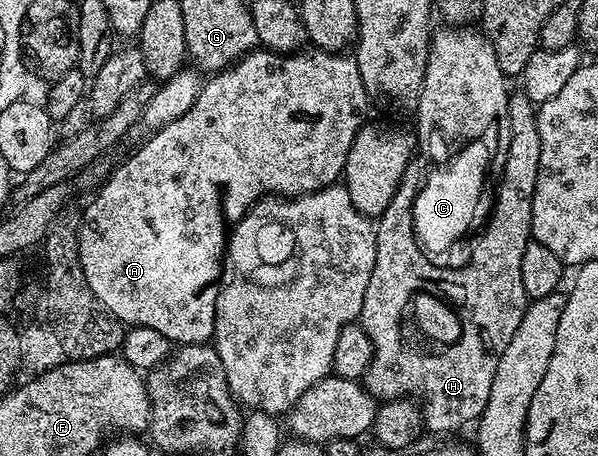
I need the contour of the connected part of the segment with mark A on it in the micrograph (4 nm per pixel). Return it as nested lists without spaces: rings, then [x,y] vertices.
[[[256,47],[228,69],[208,76],[193,107],[189,107],[189,111],[185,111],[181,119],[173,119],[173,123],[169,123],[164,129],[154,130],[148,136],[151,138],[100,187],[99,194],[88,203],[87,210],[82,210],[79,254],[85,283],[89,283],[89,291],[93,291],[104,309],[123,322],[124,326],[153,327],[153,331],[161,331],[161,335],[168,337],[176,346],[210,342],[215,336],[215,300],[219,298],[220,290],[217,282],[221,277],[221,262],[225,257],[229,236],[229,221],[227,225],[223,218],[223,205],[235,205],[236,214],[242,215],[264,195],[300,197],[302,193],[312,193],[324,189],[326,185],[334,185],[344,176],[346,157],[353,146],[354,137],[365,121],[363,112],[369,109],[369,98],[361,83],[361,71],[354,56],[344,55],[342,52],[327,53],[324,49],[316,48],[312,48],[311,53],[307,52],[272,53],[269,49]]]

